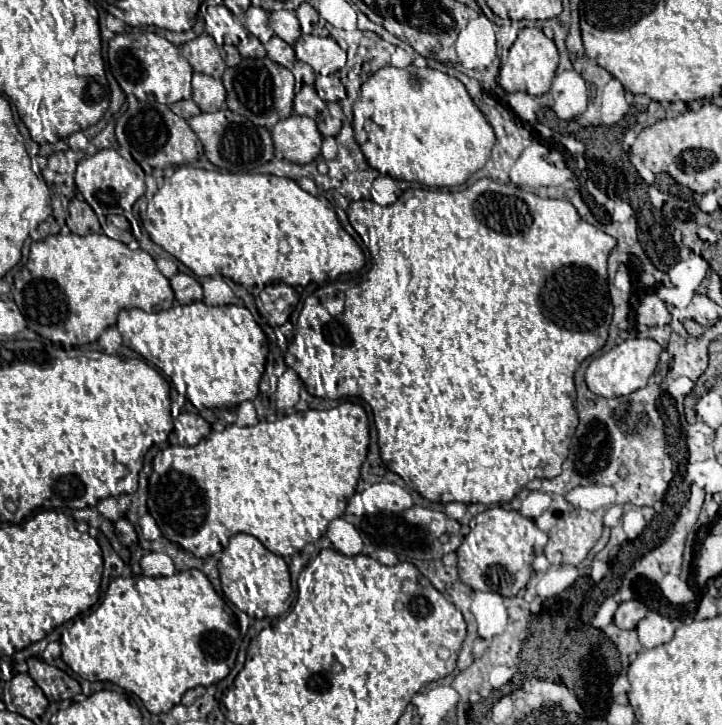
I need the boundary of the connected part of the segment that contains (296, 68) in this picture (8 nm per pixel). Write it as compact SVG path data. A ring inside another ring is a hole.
M296 61L291 72L295 78L295 93L298 93L303 85L313 85L315 81L314 70L303 63L302 61Z

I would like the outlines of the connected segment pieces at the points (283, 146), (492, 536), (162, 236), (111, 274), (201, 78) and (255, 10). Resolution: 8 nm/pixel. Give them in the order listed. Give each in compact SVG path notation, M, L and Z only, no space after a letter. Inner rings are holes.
M291 115L281 119L271 129L271 135L276 151L291 163L305 165L315 161L315 157L321 153L323 135L311 117Z
M489 507L475 517L475 529L471 529L457 549L459 577L475 591L495 591L503 597L513 597L531 579L533 559L543 552L547 541L548 535L519 511Z
M191 165L178 166L167 169L154 169L153 175L158 183L158 191L155 197L149 201L147 206L147 219L145 219L145 231L149 233L149 237L161 245L167 253L171 253L177 261L181 261L185 267L189 267L195 275L209 275L209 277L227 277L235 283L241 283L253 296L258 296L261 291L269 283L287 283L287 285L309 285L311 281L315 281L321 285L327 279L335 279L339 275L345 273L355 273L365 265L365 255L361 251L361 247L355 243L355 239L339 225L339 219L335 215L335 207L325 199L319 199L307 191L303 191L293 179L287 177L277 177L277 175L261 175L261 173L224 172L220 170L205 170L195 168Z
M57 233L31 245L27 265L23 265L15 273L13 301L17 303L19 311L23 311L29 329L49 341L79 347L97 341L107 327L115 325L121 309L139 307L143 311L163 311L173 305L175 295L171 291L169 279L163 277L163 273L157 269L155 259L147 251L131 251L125 243L115 241L103 233L91 233L85 237L75 233Z
M193 73L192 99L201 111L213 113L225 107L225 87L221 79L213 79L203 73Z
M249 7L245 13L245 27L261 41L267 43L273 37L273 29L269 25L269 13L261 7Z

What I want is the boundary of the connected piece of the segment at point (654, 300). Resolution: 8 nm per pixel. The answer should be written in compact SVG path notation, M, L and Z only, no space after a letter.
M655 293L646 294L641 300L636 310L636 323L638 336L641 337L643 327L669 327L669 339L671 328L668 323L671 321L671 315L665 307L665 303L659 299Z

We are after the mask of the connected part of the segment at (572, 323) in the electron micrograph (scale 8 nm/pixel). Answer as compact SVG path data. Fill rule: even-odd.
M479 179L471 187L457 189L407 189L395 203L381 207L373 201L351 201L347 217L353 229L365 241L371 253L371 269L363 279L335 281L335 295L343 297L345 309L341 317L331 317L317 293L305 299L292 341L285 354L285 364L295 369L307 391L318 398L342 399L363 397L375 417L379 433L379 450L383 463L403 477L407 485L425 499L437 503L505 503L511 501L531 479L553 479L561 473L561 463L569 454L575 427L575 383L573 375L579 363L599 351L608 338L613 305L607 287L607 257L617 241L579 217L577 209L565 199L541 199L519 187Z

